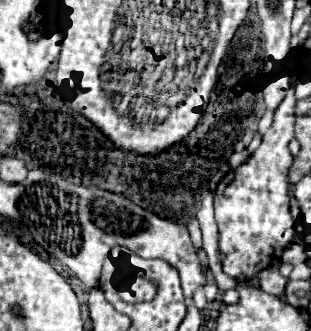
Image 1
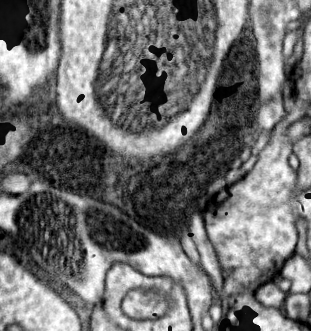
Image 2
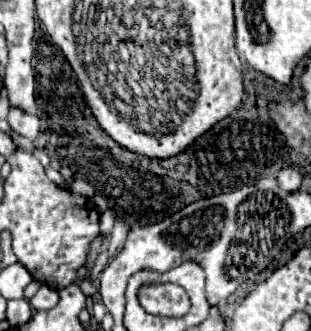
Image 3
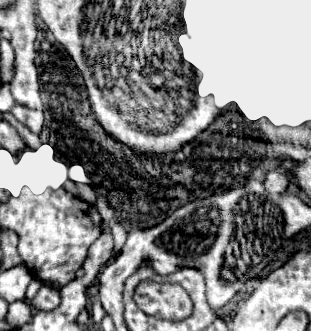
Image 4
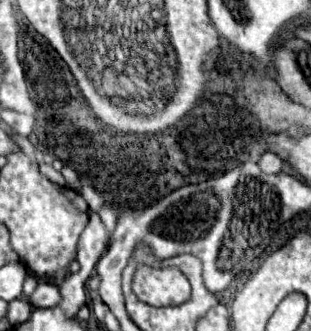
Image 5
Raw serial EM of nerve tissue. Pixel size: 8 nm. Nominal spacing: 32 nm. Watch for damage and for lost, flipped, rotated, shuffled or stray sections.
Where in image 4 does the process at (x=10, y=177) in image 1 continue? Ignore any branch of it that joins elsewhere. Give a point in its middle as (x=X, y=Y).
(x=273, y=183)

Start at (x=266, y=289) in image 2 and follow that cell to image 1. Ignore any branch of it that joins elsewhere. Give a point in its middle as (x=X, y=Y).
(x=272, y=283)

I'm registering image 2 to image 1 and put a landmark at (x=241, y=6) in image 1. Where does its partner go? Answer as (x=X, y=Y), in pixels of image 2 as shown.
(x=236, y=22)

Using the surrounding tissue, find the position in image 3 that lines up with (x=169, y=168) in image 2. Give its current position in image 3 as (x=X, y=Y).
(x=133, y=171)

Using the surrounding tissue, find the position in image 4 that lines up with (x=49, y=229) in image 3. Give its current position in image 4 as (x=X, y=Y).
(x=55, y=232)

